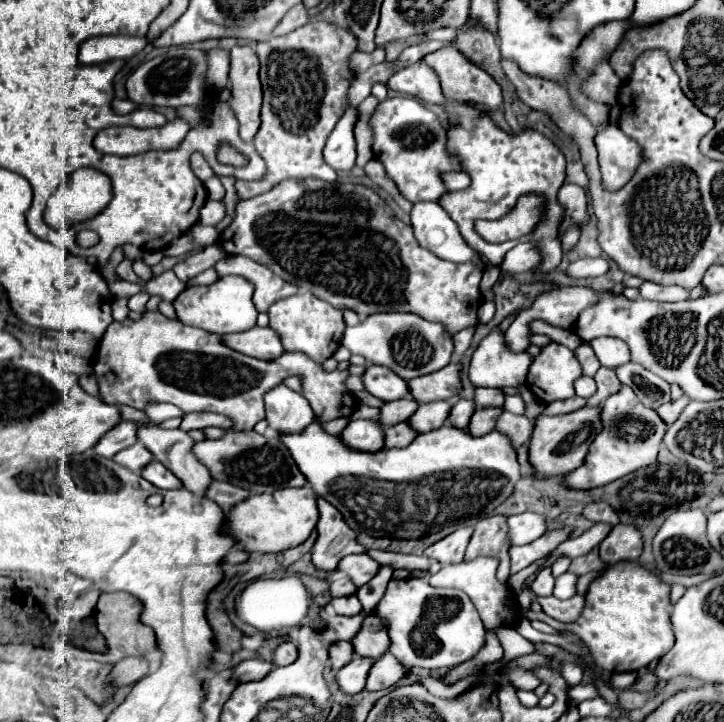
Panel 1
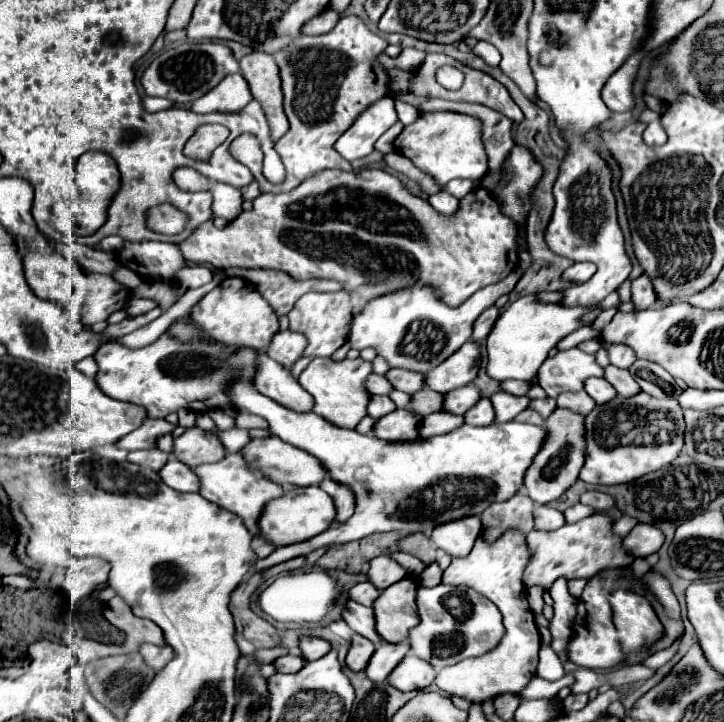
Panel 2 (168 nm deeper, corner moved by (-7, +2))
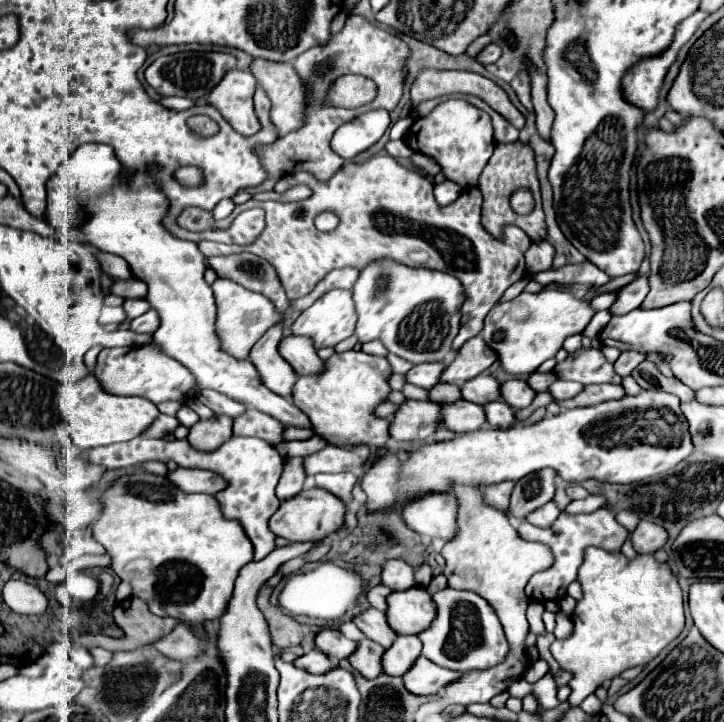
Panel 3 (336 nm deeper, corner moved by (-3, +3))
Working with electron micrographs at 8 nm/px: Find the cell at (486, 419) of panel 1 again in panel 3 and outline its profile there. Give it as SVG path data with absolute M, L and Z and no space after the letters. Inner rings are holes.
M515 378L515 380L507 380L503 386L501 386L501 400L507 402L509 406L521 410L521 408L527 408L533 398L535 398L535 390L533 388L527 388L527 384L523 384L523 380Z

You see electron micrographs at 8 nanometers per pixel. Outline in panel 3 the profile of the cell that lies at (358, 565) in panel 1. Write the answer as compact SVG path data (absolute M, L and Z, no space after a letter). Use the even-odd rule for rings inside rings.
M389 560L383 566L381 580L391 590L407 590L407 588L413 588L417 584L415 582L415 568L403 560Z

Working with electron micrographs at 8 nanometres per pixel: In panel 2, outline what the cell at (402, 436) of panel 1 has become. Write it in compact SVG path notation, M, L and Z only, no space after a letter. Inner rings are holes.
M445 411L431 413L431 415L427 415L427 417L423 417L419 421L419 439L427 439L427 437L433 437L433 435L449 433L449 431L457 429L459 425L463 425L463 417L449 415Z

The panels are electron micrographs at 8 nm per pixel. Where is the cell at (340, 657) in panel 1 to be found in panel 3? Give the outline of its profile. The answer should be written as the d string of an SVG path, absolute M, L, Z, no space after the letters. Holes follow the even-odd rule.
M361 640L357 650L351 654L349 662L353 668L357 668L365 678L373 680L375 676L379 676L383 672L381 668L381 656L383 656L385 648L375 644L373 640Z

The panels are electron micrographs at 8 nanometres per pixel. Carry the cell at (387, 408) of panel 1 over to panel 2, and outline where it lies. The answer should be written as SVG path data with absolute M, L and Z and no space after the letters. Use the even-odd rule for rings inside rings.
M423 387L421 391L417 391L417 393L411 397L409 409L411 409L415 415L425 417L425 415L429 415L429 413L439 411L441 405L443 405L443 395L431 391L429 387Z

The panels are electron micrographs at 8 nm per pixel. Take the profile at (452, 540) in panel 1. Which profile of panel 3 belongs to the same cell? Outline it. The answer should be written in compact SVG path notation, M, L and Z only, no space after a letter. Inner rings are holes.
M431 492L431 496L419 496L419 500L403 504L401 516L405 524L421 536L449 540L457 530L455 510L457 502L449 492Z

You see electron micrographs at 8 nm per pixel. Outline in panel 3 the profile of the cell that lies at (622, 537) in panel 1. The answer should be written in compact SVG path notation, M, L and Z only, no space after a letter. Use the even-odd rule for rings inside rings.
M641 520L639 526L631 532L633 548L639 554L653 554L661 550L667 542L667 530L659 524L651 524L647 520Z

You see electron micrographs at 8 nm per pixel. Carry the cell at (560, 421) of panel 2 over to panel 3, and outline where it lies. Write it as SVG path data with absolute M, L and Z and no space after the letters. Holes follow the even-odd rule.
M541 470L537 474L529 474L521 478L511 494L509 504L509 516L523 520L529 512L537 510L539 506L553 500L555 494L555 472L553 470Z

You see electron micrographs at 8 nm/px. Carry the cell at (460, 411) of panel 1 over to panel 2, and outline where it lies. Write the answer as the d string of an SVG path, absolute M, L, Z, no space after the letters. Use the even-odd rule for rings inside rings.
M479 399L465 415L465 423L467 425L491 425L493 419L495 419L495 413L493 413L493 405L489 399Z

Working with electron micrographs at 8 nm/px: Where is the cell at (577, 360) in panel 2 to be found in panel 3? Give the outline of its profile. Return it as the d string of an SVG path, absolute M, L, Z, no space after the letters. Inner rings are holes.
M577 350L569 354L565 362L559 362L555 366L555 374L561 380L575 380L581 384L603 384L603 382L615 382L621 384L621 376L615 374L613 364L607 362L601 350Z

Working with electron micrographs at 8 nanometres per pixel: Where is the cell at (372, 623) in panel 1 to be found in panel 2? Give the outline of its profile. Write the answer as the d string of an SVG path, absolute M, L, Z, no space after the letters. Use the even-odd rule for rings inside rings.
M407 575L403 581L383 589L375 601L375 627L385 643L407 641L409 629L419 623L415 589L417 581Z

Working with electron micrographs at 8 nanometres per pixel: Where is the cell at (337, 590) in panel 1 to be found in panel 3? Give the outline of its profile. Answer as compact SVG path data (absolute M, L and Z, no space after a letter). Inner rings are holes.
M379 584L379 586L375 586L375 588L371 588L371 590L367 592L367 600L369 600L369 604L371 604L373 608L385 612L385 610L387 610L387 596L389 596L391 592L393 592L391 588Z

